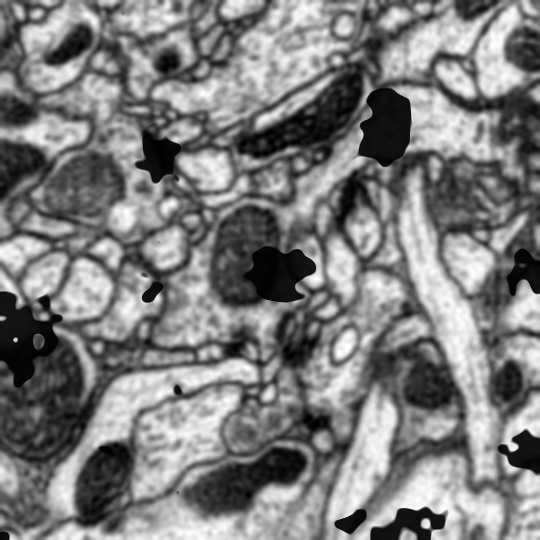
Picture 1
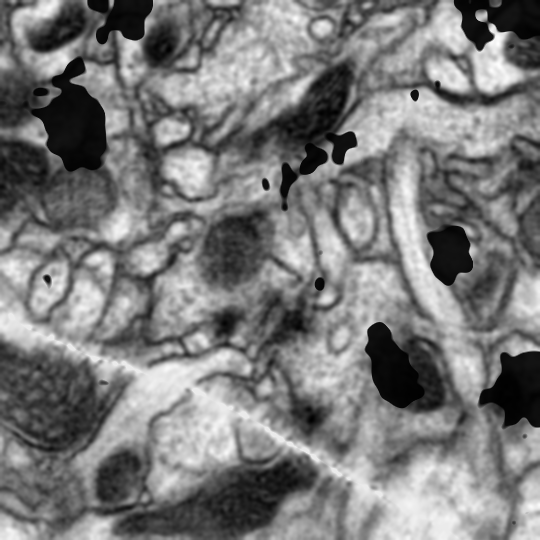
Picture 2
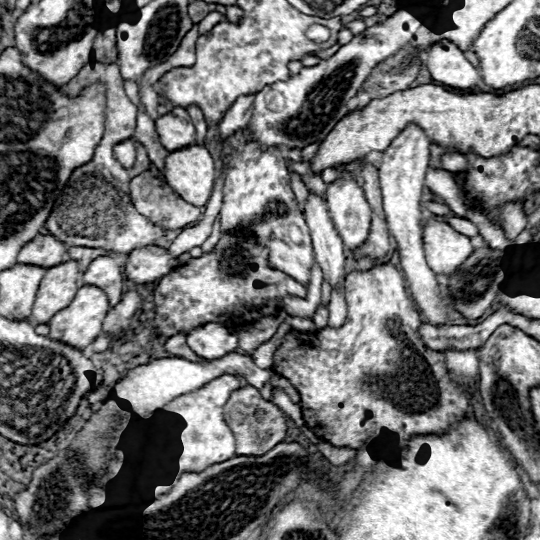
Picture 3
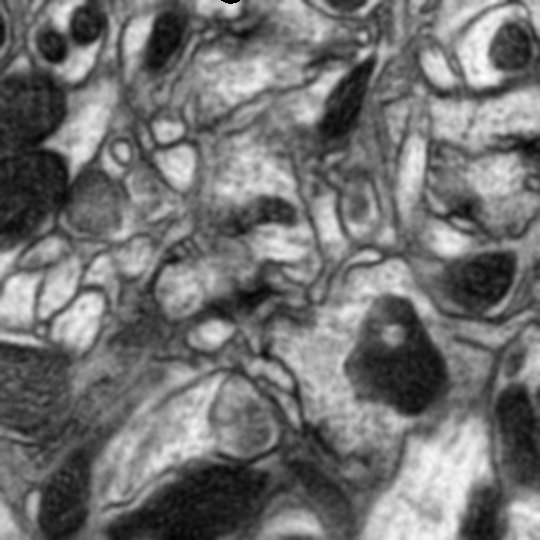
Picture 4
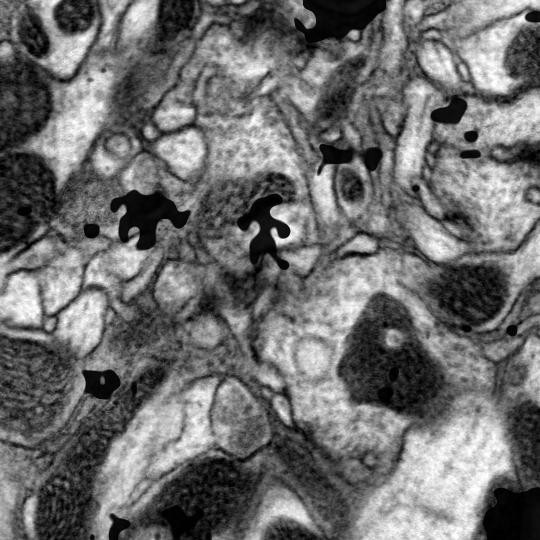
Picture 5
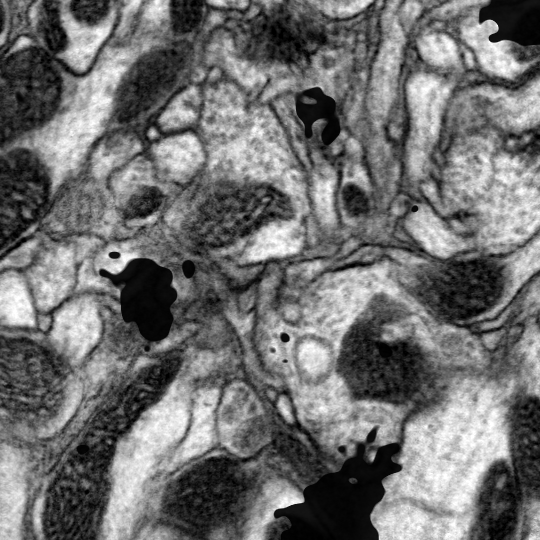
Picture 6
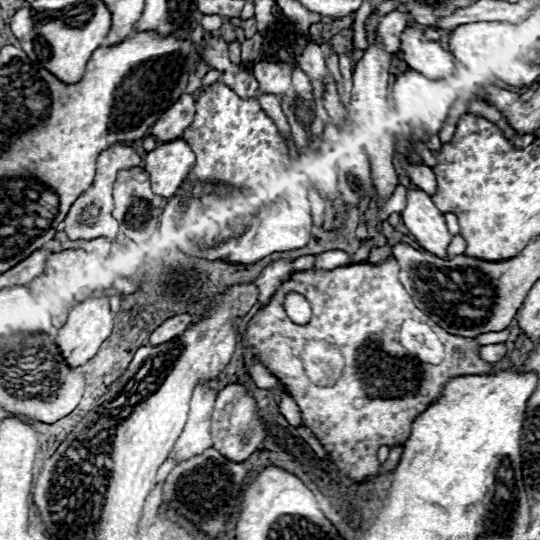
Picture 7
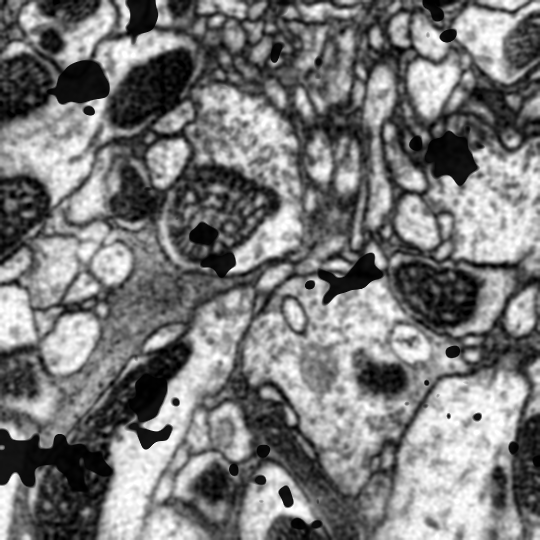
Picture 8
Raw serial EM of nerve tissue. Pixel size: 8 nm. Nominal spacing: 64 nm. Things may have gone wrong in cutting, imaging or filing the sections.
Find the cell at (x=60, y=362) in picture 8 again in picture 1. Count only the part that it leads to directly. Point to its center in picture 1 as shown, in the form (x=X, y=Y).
(x=89, y=287)

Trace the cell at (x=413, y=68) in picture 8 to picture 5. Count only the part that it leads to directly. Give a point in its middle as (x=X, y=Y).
(x=421, y=96)

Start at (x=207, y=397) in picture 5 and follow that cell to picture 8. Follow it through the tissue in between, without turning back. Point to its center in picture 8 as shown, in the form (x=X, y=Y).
(x=199, y=438)

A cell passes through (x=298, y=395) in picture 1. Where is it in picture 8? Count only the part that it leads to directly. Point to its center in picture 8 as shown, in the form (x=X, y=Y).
(x=230, y=434)

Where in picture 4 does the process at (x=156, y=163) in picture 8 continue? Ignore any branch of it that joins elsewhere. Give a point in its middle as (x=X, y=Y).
(x=180, y=166)

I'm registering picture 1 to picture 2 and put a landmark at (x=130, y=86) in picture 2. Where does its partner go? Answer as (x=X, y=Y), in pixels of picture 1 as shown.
(x=138, y=96)

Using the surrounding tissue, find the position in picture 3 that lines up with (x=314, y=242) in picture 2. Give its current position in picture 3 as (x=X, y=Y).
(x=315, y=251)

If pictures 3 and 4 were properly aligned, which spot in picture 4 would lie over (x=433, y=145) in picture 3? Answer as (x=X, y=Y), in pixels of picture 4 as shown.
(x=431, y=150)

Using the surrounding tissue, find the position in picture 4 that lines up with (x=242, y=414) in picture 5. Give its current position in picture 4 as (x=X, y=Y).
(x=246, y=415)

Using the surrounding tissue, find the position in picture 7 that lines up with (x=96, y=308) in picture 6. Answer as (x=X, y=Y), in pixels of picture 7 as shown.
(x=108, y=304)

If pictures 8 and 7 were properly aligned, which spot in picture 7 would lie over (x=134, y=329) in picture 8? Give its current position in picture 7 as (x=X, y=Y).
(x=141, y=320)

